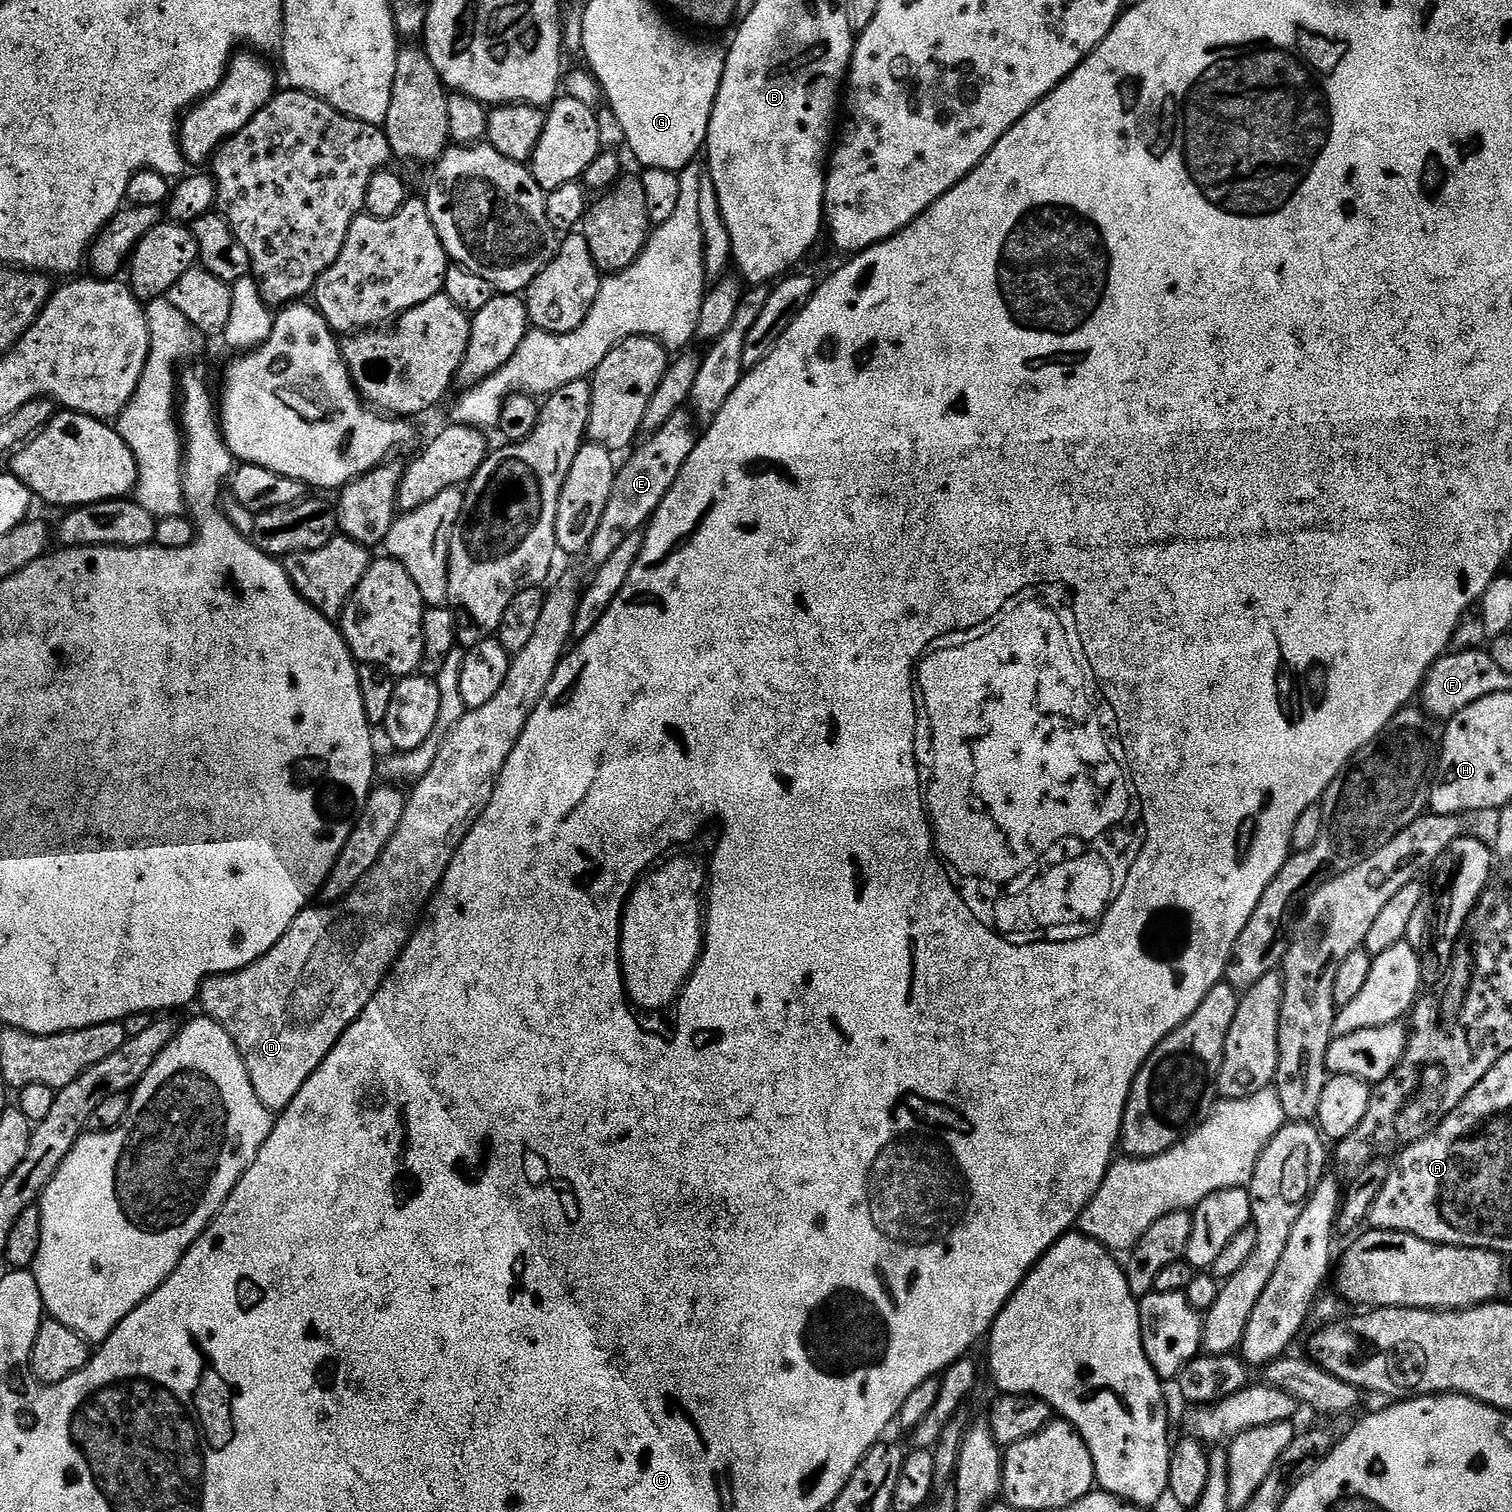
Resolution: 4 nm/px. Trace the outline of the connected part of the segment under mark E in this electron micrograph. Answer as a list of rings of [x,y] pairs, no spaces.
[[[691,411],[676,412],[674,418],[666,422],[666,426],[651,433],[645,439],[648,441],[644,445],[641,443],[631,453],[633,456],[617,470],[616,477],[612,480],[612,489],[608,492],[608,501],[604,504],[604,513],[601,516],[599,513],[592,536],[588,539],[586,557],[588,556],[592,566],[606,562],[606,558],[610,558],[610,554],[614,554],[618,546],[622,546],[625,538],[641,531],[666,498],[670,486],[678,482],[678,474],[682,474],[682,466],[686,466],[686,458],[690,458],[698,439],[697,432],[692,430],[692,420],[694,421],[694,416]]]

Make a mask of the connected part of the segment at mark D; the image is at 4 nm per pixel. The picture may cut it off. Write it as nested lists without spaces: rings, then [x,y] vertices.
[[[560,580],[552,589],[547,589],[544,605],[542,606],[542,619],[536,624],[534,635],[530,637],[530,643],[512,656],[510,670],[506,674],[506,682],[502,682],[502,690],[498,690],[498,694],[494,694],[494,698],[490,698],[490,702],[486,702],[486,706],[467,709],[464,717],[458,722],[458,726],[454,726],[454,730],[450,730],[446,742],[442,742],[442,750],[438,754],[438,758],[434,758],[434,766],[430,766],[430,770],[426,770],[426,774],[415,781],[413,788],[416,789],[413,790],[412,796],[410,792],[407,797],[402,822],[398,826],[394,838],[390,838],[382,858],[376,863],[374,870],[370,870],[370,874],[366,874],[363,882],[345,900],[340,900],[337,904],[324,904],[319,906],[320,908],[315,908],[316,906],[305,908],[302,914],[298,914],[298,918],[294,918],[290,930],[286,930],[284,937],[261,960],[255,960],[253,964],[246,966],[241,972],[230,972],[222,976],[211,977],[205,980],[201,986],[198,1004],[204,1007],[201,1008],[203,1015],[212,1017],[212,1019],[224,1025],[228,1032],[231,1033],[232,1039],[236,1042],[236,1049],[240,1051],[246,1070],[250,1074],[254,1094],[258,1094],[258,1098],[268,1107],[269,1112],[279,1114],[287,1108],[288,1103],[298,1094],[298,1090],[302,1090],[304,1083],[318,1070],[320,1063],[332,1053],[332,1048],[340,1041],[344,1031],[364,1013],[366,1006],[374,998],[374,994],[383,986],[384,980],[392,970],[392,965],[403,954],[408,940],[412,937],[413,925],[421,919],[422,913],[427,909],[432,897],[436,895],[441,882],[444,880],[446,870],[452,865],[452,860],[455,858],[457,850],[462,846],[466,834],[470,834],[473,826],[480,821],[480,816],[486,810],[486,806],[494,794],[498,778],[502,774],[502,770],[506,766],[506,762],[510,758],[510,754],[514,750],[514,746],[518,742],[530,714],[546,694],[546,686],[550,686],[550,678],[554,678],[554,670],[558,670],[560,661],[564,659],[570,645],[573,643],[572,631],[576,625],[576,611],[578,610],[581,591],[581,585],[576,585],[572,580]]]

